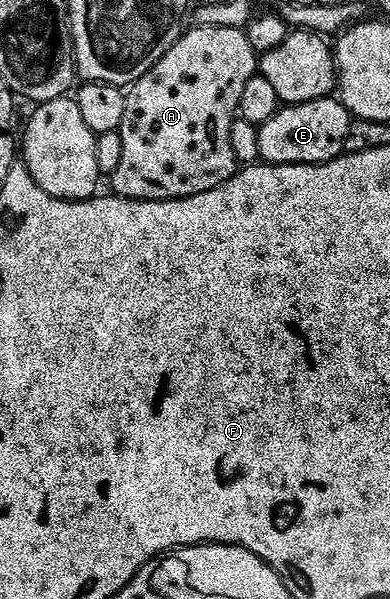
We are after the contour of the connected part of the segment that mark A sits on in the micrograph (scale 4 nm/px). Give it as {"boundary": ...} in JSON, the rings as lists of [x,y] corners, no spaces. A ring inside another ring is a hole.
{"boundary":[[[197,26],[185,29],[181,38],[142,76],[138,81],[132,83],[126,94],[126,116],[122,116],[122,124],[119,134],[122,136],[122,161],[118,169],[110,175],[112,182],[111,193],[118,198],[129,198],[130,200],[142,200],[143,202],[165,202],[166,200],[178,200],[198,196],[202,192],[210,192],[210,188],[218,188],[226,184],[238,173],[238,163],[234,156],[234,148],[230,148],[230,128],[236,122],[240,113],[240,101],[246,84],[258,72],[258,55],[250,44],[247,33],[238,28],[214,28],[213,26]]]}

